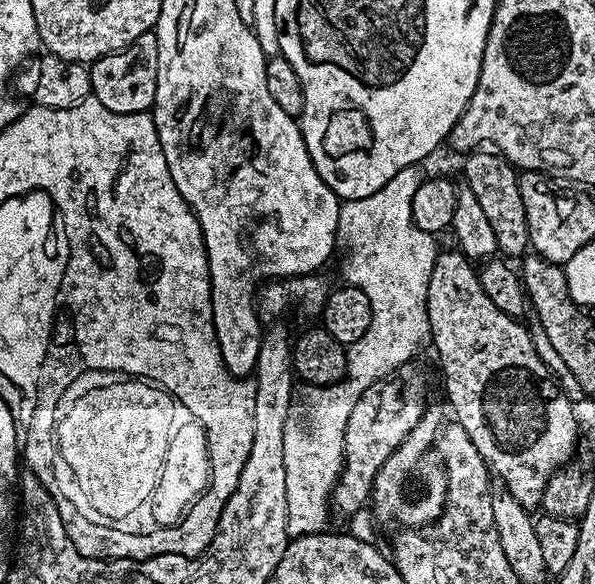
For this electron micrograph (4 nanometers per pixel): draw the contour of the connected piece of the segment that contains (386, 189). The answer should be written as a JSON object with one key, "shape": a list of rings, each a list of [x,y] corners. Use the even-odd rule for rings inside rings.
{"shape":[[[421,165],[405,167],[398,175],[392,176],[379,191],[372,192],[363,199],[344,200],[341,204],[337,216],[337,237],[343,245],[345,243],[351,249],[345,267],[345,279],[348,284],[359,286],[367,296],[371,307],[371,322],[362,338],[346,348],[346,376],[331,385],[304,386],[288,409],[287,422],[283,427],[283,465],[286,468],[287,484],[287,531],[291,539],[321,533],[328,528],[330,499],[343,467],[343,436],[346,434],[348,416],[359,401],[359,395],[367,387],[408,364],[423,341],[430,338],[429,312],[426,309],[427,287],[430,286],[439,246],[432,234],[415,227],[411,215],[415,191],[425,178],[423,170]]]}

